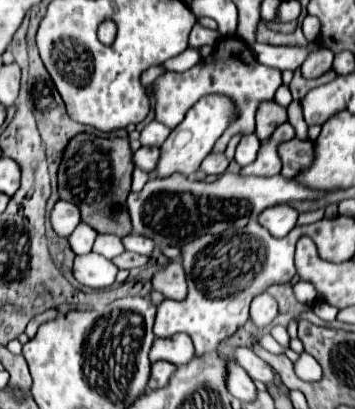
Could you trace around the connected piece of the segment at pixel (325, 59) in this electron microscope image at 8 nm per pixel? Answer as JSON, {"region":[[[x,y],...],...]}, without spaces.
{"region":[[[318,47],[314,53],[308,55],[308,61],[304,61],[302,65],[302,75],[308,79],[314,79],[316,75],[326,73],[332,67],[332,59],[334,53],[328,47]]]}

